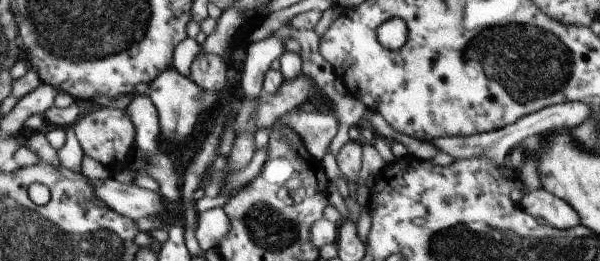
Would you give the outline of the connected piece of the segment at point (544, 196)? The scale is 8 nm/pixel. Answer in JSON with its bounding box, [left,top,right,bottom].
[520,188,582,230]

